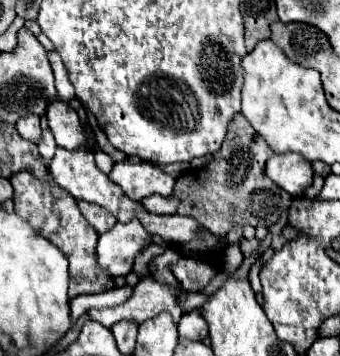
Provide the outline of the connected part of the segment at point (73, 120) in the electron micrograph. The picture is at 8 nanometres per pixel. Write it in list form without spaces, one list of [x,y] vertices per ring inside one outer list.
[[[53,102],[53,106],[47,110],[47,120],[57,146],[65,150],[77,150],[83,146],[91,152],[95,150],[95,136],[91,126],[81,122],[77,112],[67,102]]]

